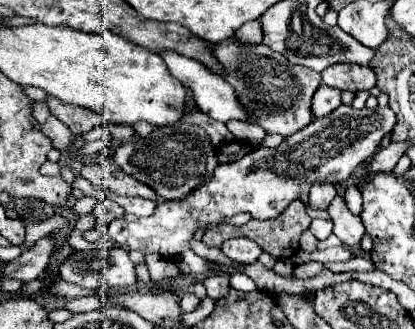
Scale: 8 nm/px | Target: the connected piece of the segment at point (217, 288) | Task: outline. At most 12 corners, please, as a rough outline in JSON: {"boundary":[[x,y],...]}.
{"boundary":[[227,274],[207,276],[203,280],[207,296],[225,298],[229,286]]}

